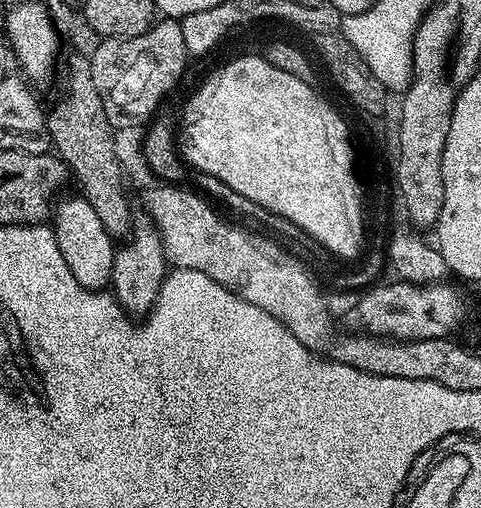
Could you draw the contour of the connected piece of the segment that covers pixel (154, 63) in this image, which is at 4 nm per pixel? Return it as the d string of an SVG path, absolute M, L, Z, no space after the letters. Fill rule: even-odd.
M161 18L143 34L135 34L135 38L105 38L100 43L89 56L89 69L109 123L118 129L128 124L144 125L162 107L161 99L185 72L187 53L180 23Z

